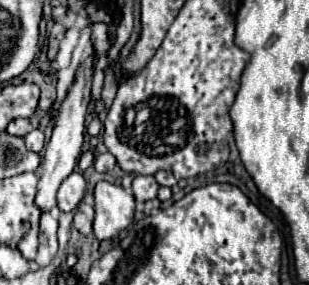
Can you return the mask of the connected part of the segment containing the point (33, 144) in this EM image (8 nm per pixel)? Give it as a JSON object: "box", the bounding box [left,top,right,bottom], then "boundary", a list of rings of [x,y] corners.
{"box":[25,129,45,153],"boundary":[[[33,129],[33,131],[25,137],[25,143],[27,143],[27,149],[29,149],[29,151],[39,153],[39,151],[43,149],[43,145],[45,145],[45,135],[43,135],[43,131]]]}

